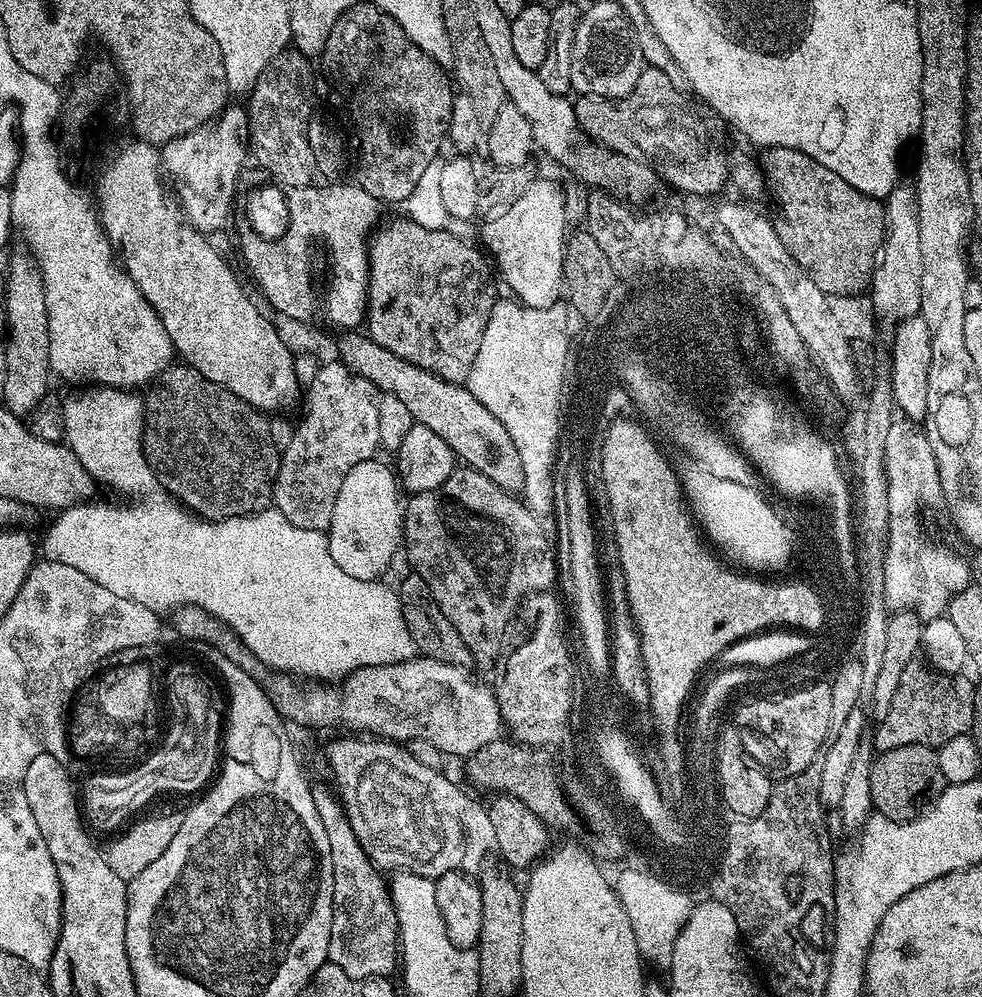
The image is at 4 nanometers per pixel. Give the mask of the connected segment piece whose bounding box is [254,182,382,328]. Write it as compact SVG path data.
M328 182L325 188L316 188L315 183L297 188L287 189L285 198L289 208L289 220L300 218L296 224L288 226L300 226L300 258L292 262L292 272L284 274L260 274L260 277L254 281L266 301L267 307L271 308L273 313L280 313L287 318L302 319L311 321L311 316L316 312L316 288L312 285L312 248L319 240L325 240L328 248L332 251L332 289L328 292L328 320L332 324L338 324L342 328L348 328L352 324L352 303L355 300L363 301L366 296L366 285L368 282L368 253L366 251L366 241L369 239L373 228L381 221L380 208L381 201L375 200L366 190L362 190L360 185L355 182L349 184L336 184L340 182Z

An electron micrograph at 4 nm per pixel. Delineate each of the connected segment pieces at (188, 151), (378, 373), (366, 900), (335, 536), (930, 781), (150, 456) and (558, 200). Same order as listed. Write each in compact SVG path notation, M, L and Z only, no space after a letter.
M235 102L229 103L211 124L174 138L159 149L163 171L170 180L172 175L171 183L174 188L176 183L175 191L182 201L184 215L195 223L198 231L213 234L227 222L236 196L236 183L244 168L244 156L246 160L249 152L248 114L243 103Z
M367 334L360 336L348 336L345 340L339 341L339 359L346 367L362 374L373 386L377 393L398 398L398 402L406 405L406 410L410 410L413 421L422 426L426 426L438 435L439 432L476 432L476 465L473 467L478 474L486 474L486 478L497 480L498 486L505 492L517 491L516 484L519 484L519 477L522 474L522 458L518 458L518 448L513 447L510 439L510 430L486 406L474 398L474 394L464 384L451 384L449 380L438 378L394 354L387 346L374 342Z
M319 786L313 787L312 797L318 818L322 818L326 839L330 842L330 862L334 870L328 960L355 980L371 980L374 976L391 977L391 972L398 968L398 925L389 885L361 850L349 817L335 803L332 805L328 801L327 794Z
M380 458L358 462L358 466L342 478L342 490L338 490L338 498L334 498L334 514L326 535L334 562L342 566L350 578L375 580L383 577L383 572L391 566L396 556L396 548L398 552L401 547L404 508L396 490L398 482L393 469L388 469Z
M921 744L898 746L894 750L879 753L873 759L870 774L870 794L873 809L879 815L890 818L899 824L905 824L919 816L932 801L940 797L946 783L942 768L939 766L937 749Z
M183 362L169 366L147 392L142 446L150 470L154 470L173 501L209 522L249 516L273 507L272 495L282 452L271 440L270 420L265 413L238 398L238 394L230 394L230 390L210 382L210 378L202 378L198 370Z
M537 178L506 214L491 217L484 224L483 247L494 261L499 279L501 276L508 283L511 295L525 308L559 305L565 291L564 250L570 232L563 190L552 180Z

